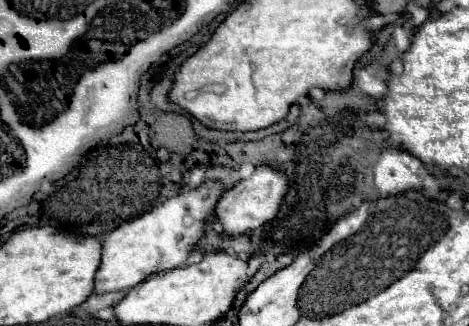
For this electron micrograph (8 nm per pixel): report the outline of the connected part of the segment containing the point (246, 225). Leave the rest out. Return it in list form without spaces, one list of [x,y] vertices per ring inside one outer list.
[[[256,166],[254,174],[246,180],[240,180],[236,186],[224,192],[216,206],[216,218],[224,226],[224,234],[236,236],[242,232],[250,232],[260,228],[266,222],[272,222],[284,204],[284,196],[288,192],[288,178],[284,170],[276,170],[272,166]]]

